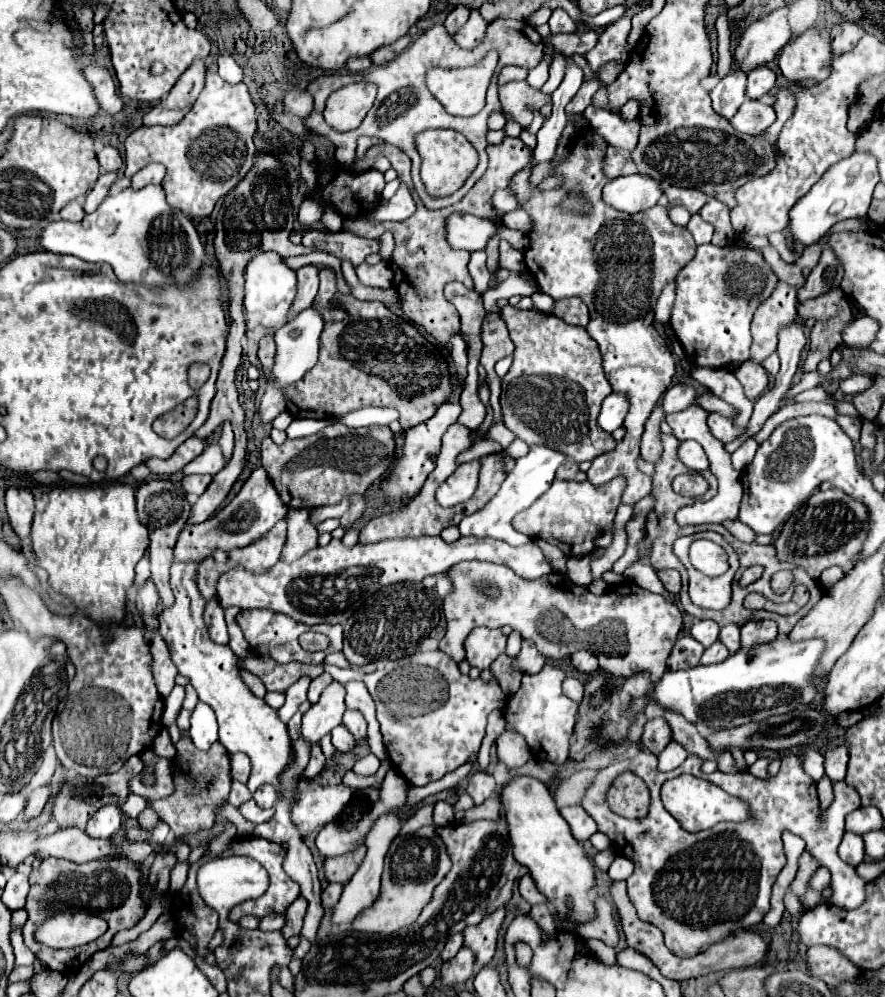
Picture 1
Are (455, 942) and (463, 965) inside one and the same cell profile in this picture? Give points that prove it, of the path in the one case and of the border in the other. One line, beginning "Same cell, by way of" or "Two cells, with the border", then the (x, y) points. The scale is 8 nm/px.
Two cells, with the border (444, 962), (449, 961), (450, 959), (452, 959), (452, 957), (455, 957), (456, 953), (458, 953), (458, 951), (460, 951), (460, 949), (464, 946)

